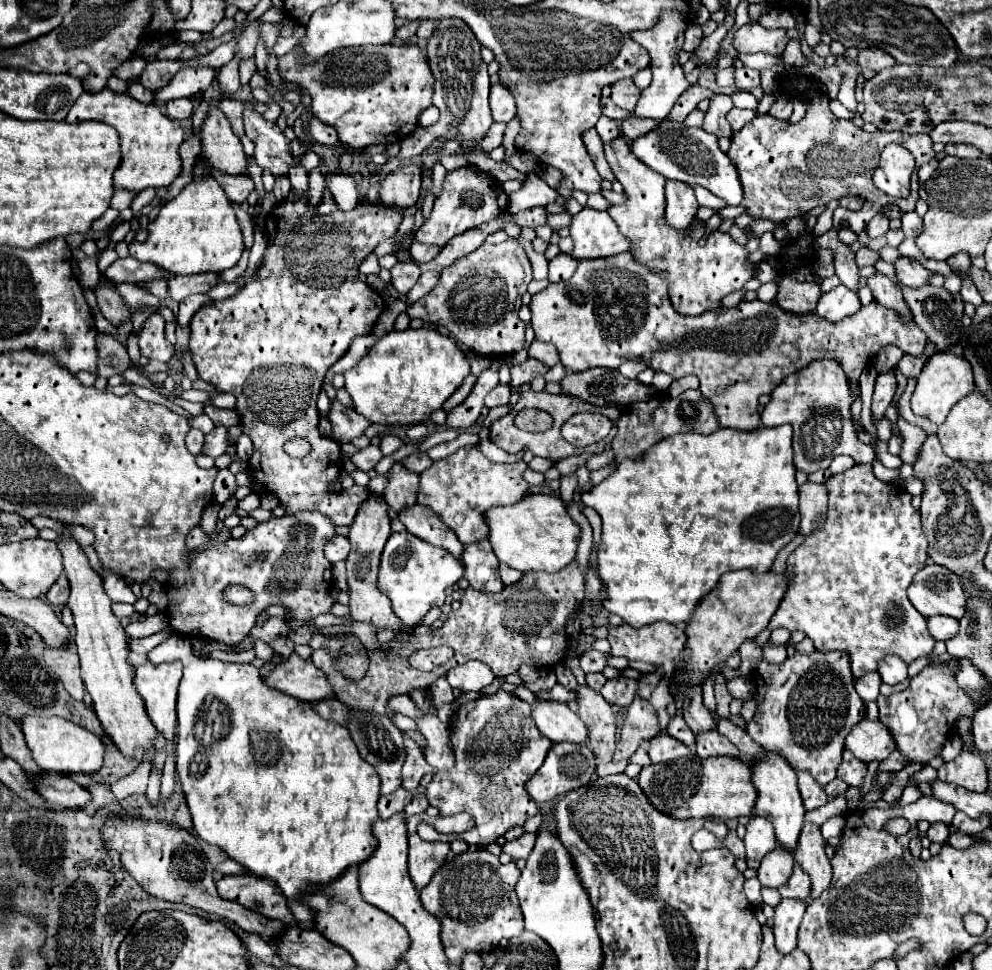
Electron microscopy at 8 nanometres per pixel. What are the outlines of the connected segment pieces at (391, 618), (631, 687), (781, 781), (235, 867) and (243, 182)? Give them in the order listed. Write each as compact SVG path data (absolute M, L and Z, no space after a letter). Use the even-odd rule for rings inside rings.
M369 493L369 497L365 499L365 505L361 505L361 509L355 515L353 525L349 527L349 535L347 539L351 541L351 551L345 559L347 563L347 583L349 583L349 591L351 591L351 601L349 601L349 609L351 609L351 619L357 621L365 621L371 623L375 627L403 627L401 621L395 617L393 609L391 609L391 601L377 589L377 571L379 571L379 557L381 551L385 547L387 537L391 535L391 527L389 527L389 505L383 501L383 493Z
M615 677L609 679L603 687L601 687L601 695L605 697L607 703L611 705L619 705L619 707L627 707L633 701L633 695L637 691L639 683L635 679L627 679L627 677Z
M763 751L763 755L755 757L751 763L751 783L757 789L757 801L755 801L755 813L769 819L775 827L775 835L777 841L787 847L793 849L797 845L797 837L801 833L803 827L803 801L797 789L797 775L791 769L791 765L785 761L785 757L781 757L781 753L773 753L773 751Z
M227 859L225 863L221 863L219 867L217 867L217 871L219 873L223 873L223 875L237 875L237 873L245 873L245 867L241 867L237 861L233 861L233 859Z
M213 171L213 175L217 181L221 181L225 194L235 204L243 203L255 187L249 175L231 176L221 171Z

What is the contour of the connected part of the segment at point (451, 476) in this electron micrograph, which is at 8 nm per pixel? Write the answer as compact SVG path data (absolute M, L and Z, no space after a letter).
M467 445L457 449L453 455L435 461L429 469L419 475L417 503L429 507L441 521L457 535L463 545L473 545L489 539L489 525L485 521L485 511L495 505L513 505L521 501L529 489L521 473L527 469L523 461L503 465L489 461L477 445Z

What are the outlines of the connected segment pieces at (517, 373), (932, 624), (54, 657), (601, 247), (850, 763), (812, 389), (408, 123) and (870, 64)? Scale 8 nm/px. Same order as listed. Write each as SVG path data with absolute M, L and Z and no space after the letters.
M529 357L527 361L511 367L511 387L529 383L535 375L545 375L545 373L547 373L547 367L541 361Z
M929 617L927 619L929 633L935 641L947 641L957 635L959 631L959 621L953 617Z
M47 649L45 651L45 663L59 675L59 679L63 681L63 687L67 689L67 693L73 699L83 701L85 685L83 685L81 675L79 675L79 657L77 657L77 653Z
M583 207L573 215L571 237L575 241L575 257L609 257L629 249L631 241L619 233L617 223L607 211Z
M847 749L843 751L843 761L839 765L837 775L847 783L847 785L861 785L863 777L867 773L867 765L861 763L859 759L855 759Z
M821 359L811 361L805 369L791 373L777 385L771 393L771 401L761 413L761 423L765 427L777 427L789 423L793 427L793 453L795 467L813 473L827 469L837 455L851 455L857 463L873 463L875 451L869 445L859 443L855 437L855 427L851 419L853 391L849 389L849 379L837 361Z
M371 45L337 49L317 65L297 65L297 47L279 59L283 79L303 87L311 95L311 113L325 125L335 127L339 143L361 151L369 145L401 143L417 129L419 113L433 101L433 73L417 45Z
M863 49L863 51L859 51L857 61L859 61L861 67L871 69L871 71L875 71L875 73L879 73L879 71L883 71L883 69L887 69L887 67L897 65L895 59L893 59L891 55L887 55L887 53L883 53L881 49Z

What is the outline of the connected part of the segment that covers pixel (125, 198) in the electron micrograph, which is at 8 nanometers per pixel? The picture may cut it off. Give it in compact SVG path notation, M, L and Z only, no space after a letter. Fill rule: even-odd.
M115 189L113 197L111 197L111 209L117 209L117 211L121 211L121 209L127 209L133 197L135 197L133 193L129 195L129 193L127 193L127 191L123 191L123 189Z

